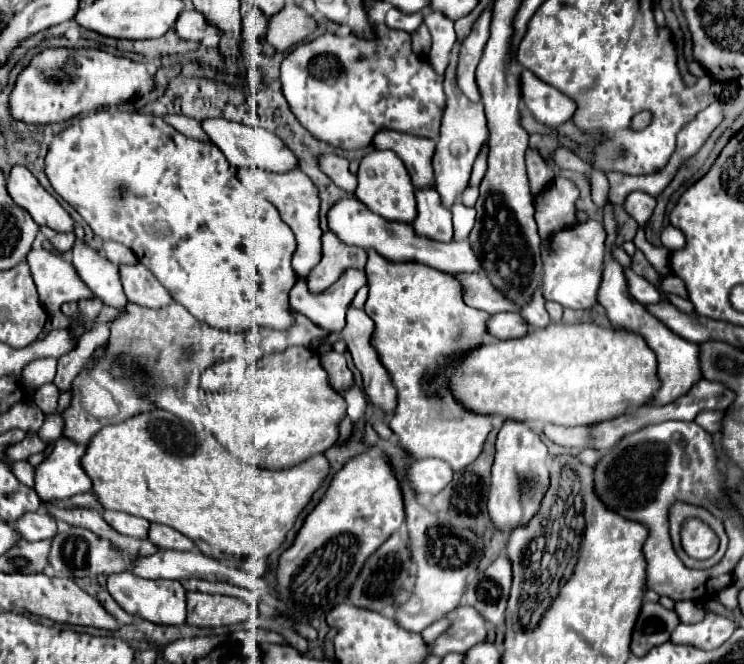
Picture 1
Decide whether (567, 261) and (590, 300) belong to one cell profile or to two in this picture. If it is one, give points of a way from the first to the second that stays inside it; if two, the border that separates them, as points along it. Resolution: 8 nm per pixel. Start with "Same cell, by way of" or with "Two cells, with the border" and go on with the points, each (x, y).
Same cell, by way of (569, 283)

